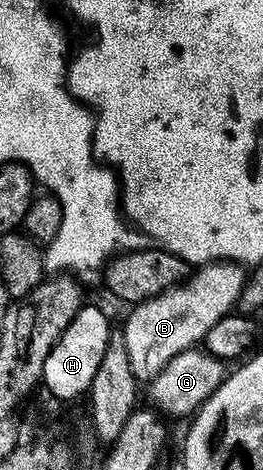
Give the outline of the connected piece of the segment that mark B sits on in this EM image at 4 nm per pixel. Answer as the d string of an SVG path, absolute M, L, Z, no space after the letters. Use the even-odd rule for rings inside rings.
M207 263L196 268L184 283L136 304L130 310L121 334L138 382L147 383L176 353L200 344L209 329L232 312L246 282L246 270L238 263Z

